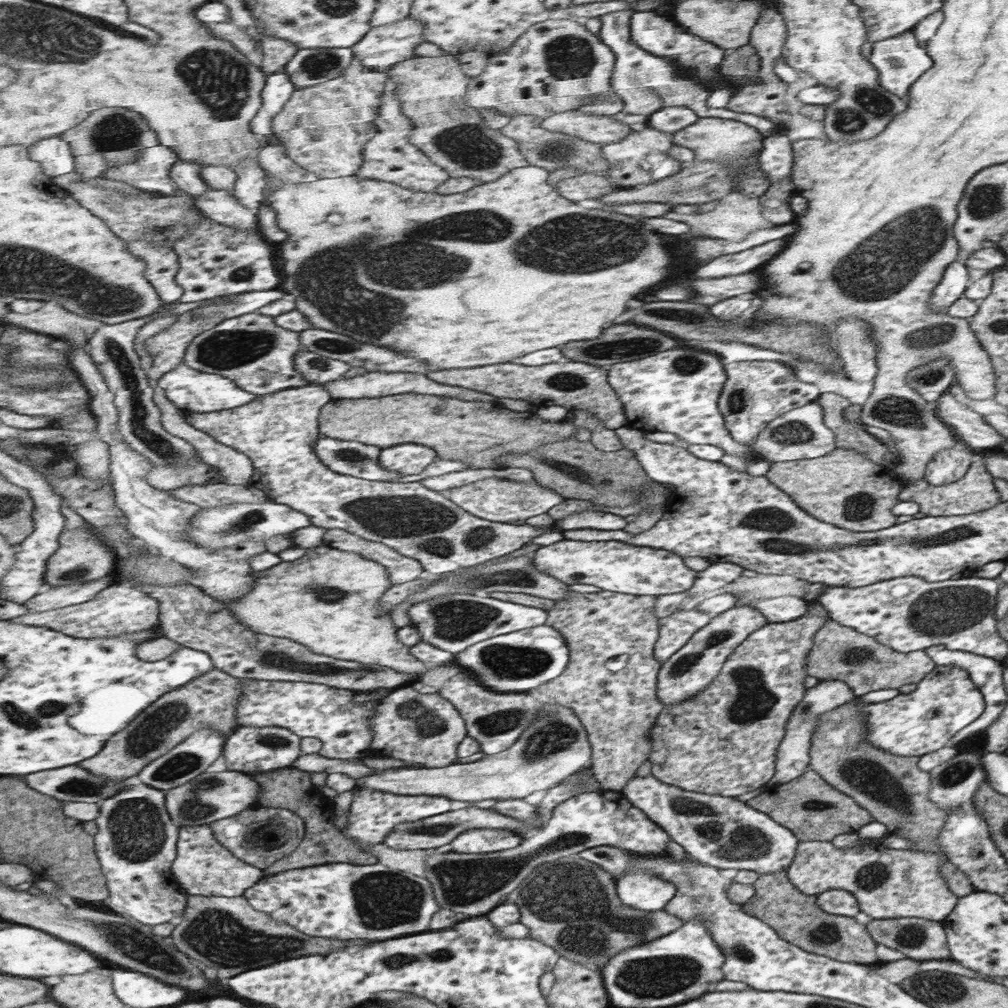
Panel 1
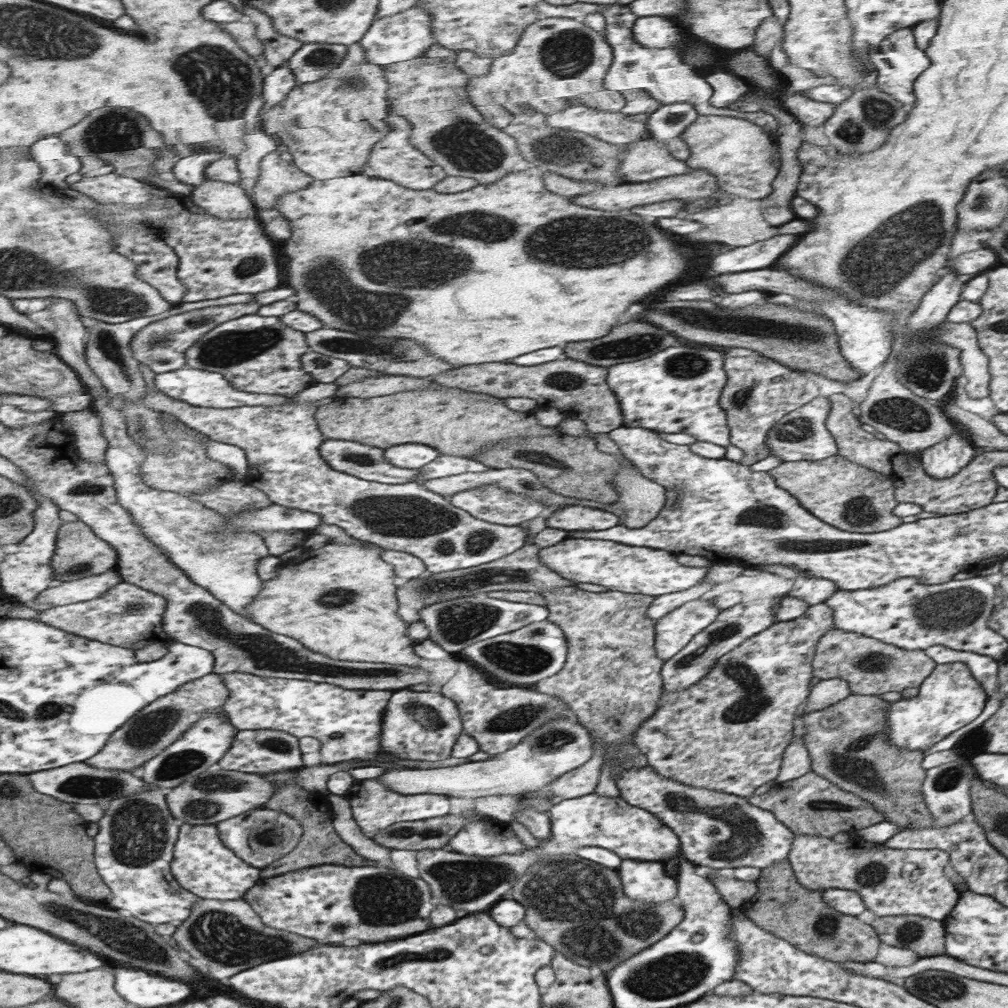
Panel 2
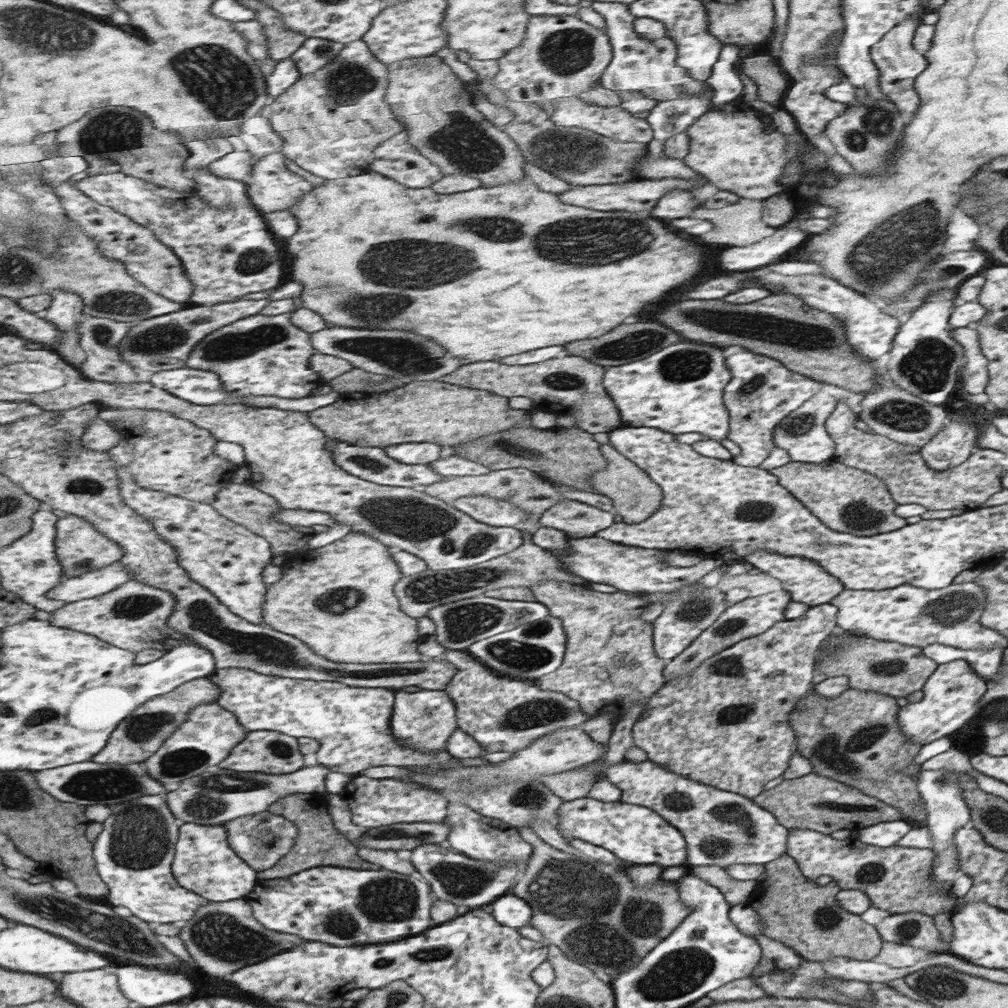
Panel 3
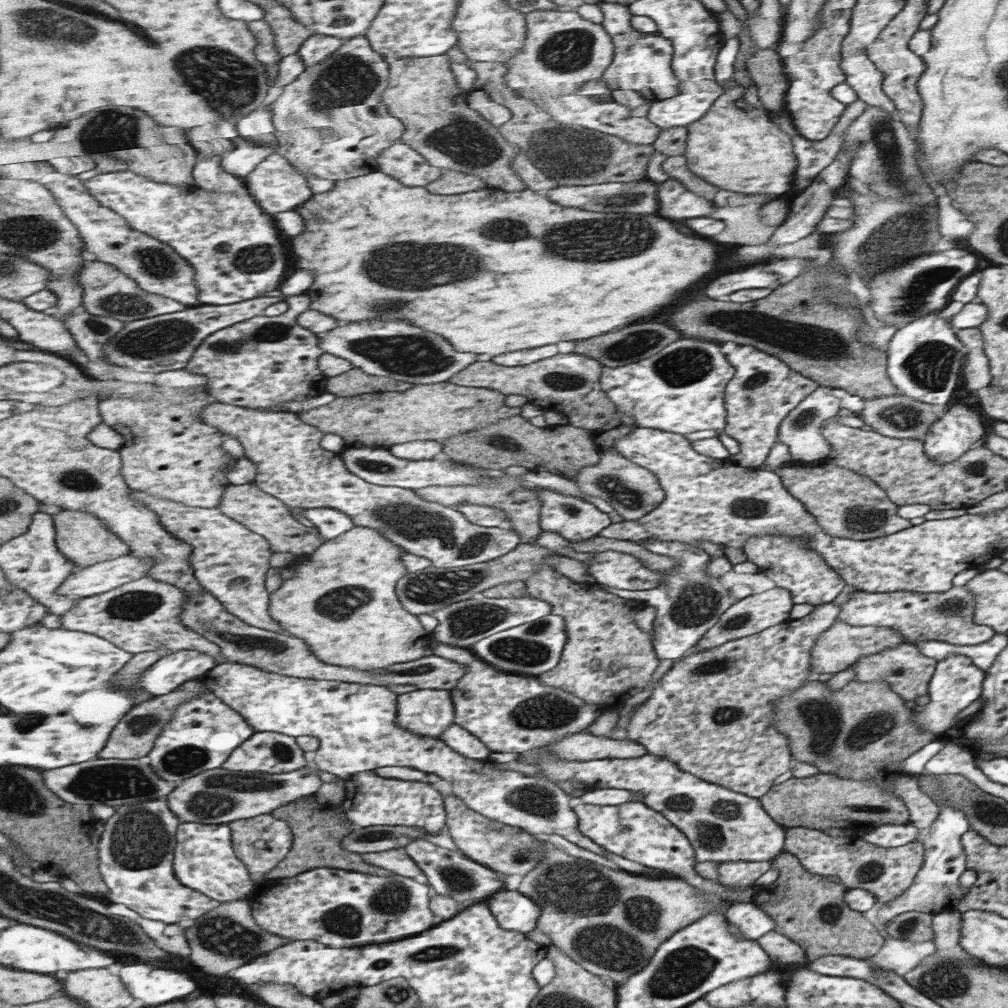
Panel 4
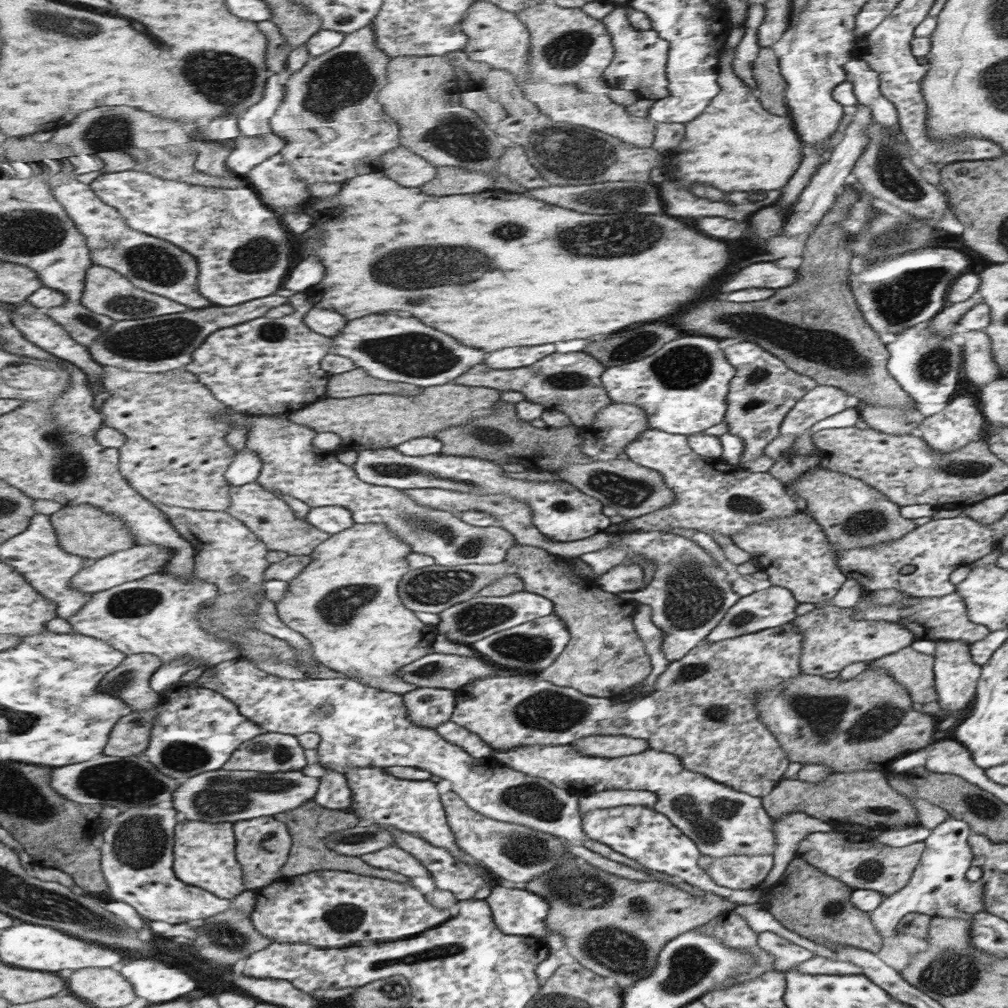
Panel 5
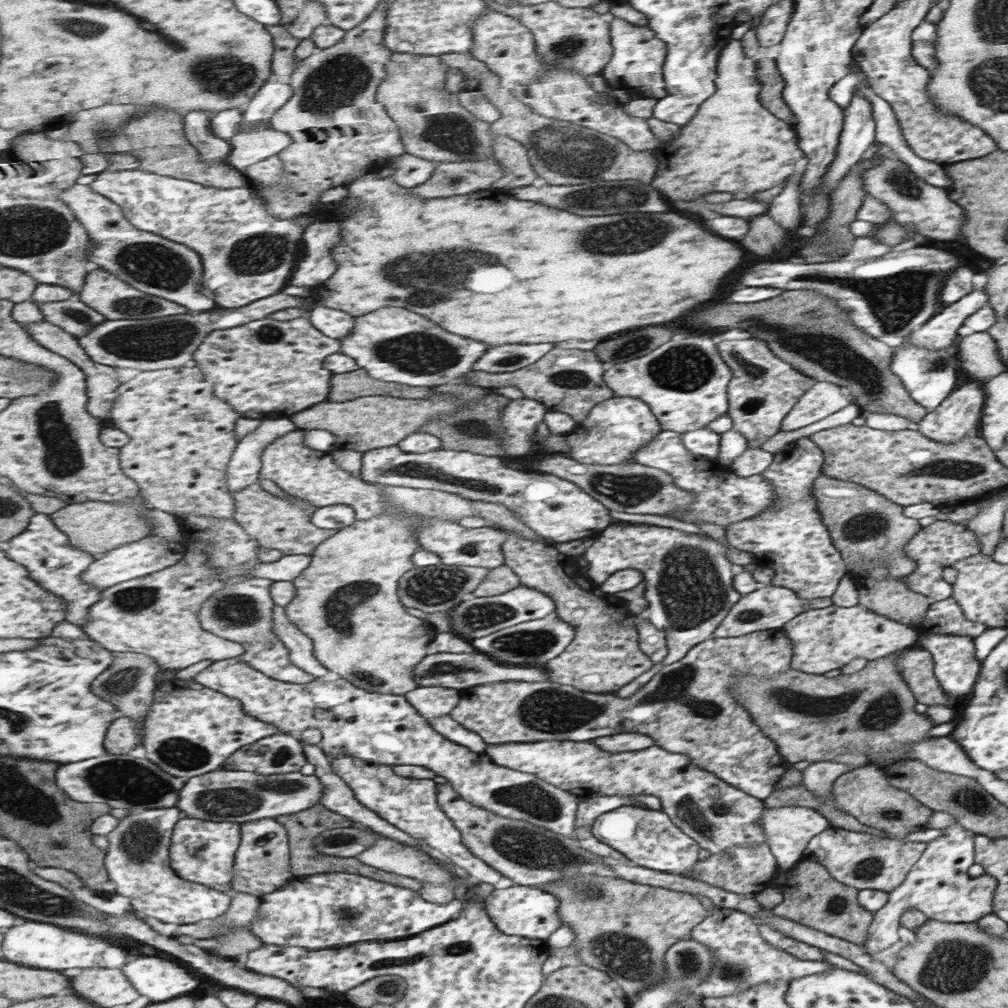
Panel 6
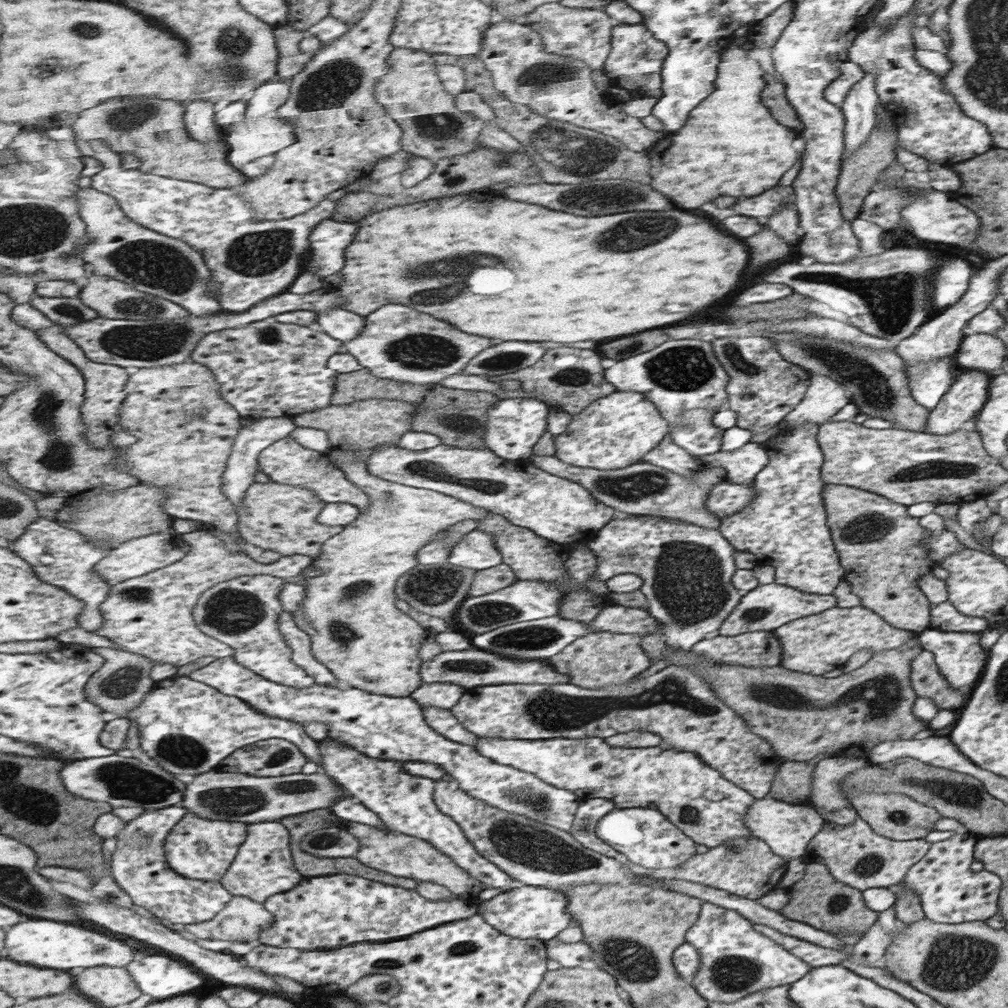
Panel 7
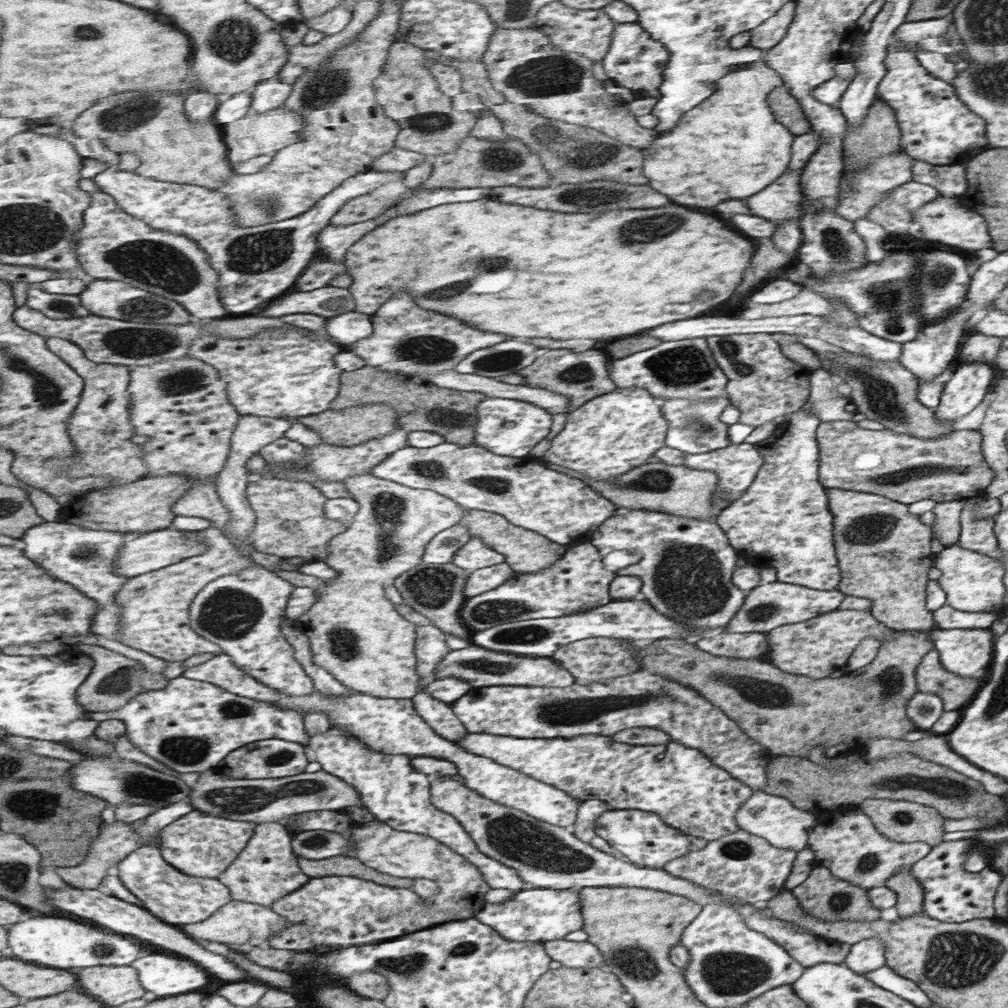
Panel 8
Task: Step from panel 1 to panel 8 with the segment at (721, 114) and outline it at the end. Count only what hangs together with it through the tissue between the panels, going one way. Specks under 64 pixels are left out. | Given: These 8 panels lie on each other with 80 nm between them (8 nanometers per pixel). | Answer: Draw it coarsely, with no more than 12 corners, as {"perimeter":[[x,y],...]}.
{"perimeter":[[614,25],[601,63],[617,86],[656,94],[670,53],[641,25]]}

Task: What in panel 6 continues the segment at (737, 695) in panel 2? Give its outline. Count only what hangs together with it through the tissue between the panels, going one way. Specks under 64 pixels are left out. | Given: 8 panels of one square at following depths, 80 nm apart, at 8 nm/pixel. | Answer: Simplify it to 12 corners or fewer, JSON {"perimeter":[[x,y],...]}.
{"perimeter":[[781,630],[711,638],[635,693],[508,680],[450,714],[487,744],[639,733],[766,799],[787,760],[734,680]]}

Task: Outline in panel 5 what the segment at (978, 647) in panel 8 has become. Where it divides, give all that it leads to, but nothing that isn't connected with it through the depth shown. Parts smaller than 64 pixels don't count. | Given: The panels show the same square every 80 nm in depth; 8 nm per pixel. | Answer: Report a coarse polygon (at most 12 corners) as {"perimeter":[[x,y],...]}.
{"perimeter":[[937,640],[937,723],[974,700],[981,666],[970,646]]}

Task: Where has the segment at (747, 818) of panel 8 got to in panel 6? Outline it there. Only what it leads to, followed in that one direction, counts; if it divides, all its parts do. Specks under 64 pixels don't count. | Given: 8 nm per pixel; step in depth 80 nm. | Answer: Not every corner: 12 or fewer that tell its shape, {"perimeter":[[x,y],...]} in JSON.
{"perimeter":[[804,806],[766,808],[761,825],[778,874],[833,826]]}

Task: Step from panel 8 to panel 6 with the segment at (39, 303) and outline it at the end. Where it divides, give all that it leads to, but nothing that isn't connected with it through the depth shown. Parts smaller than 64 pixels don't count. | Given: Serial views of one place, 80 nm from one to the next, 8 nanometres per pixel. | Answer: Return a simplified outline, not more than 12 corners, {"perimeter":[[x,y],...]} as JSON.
{"perimeter":[[74,294],[39,304],[47,321],[76,337],[108,319]]}

